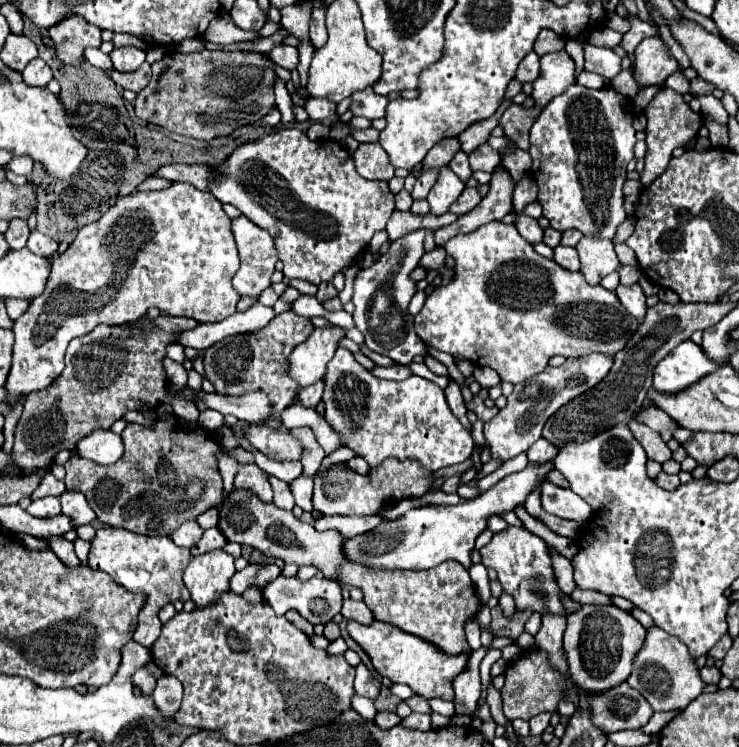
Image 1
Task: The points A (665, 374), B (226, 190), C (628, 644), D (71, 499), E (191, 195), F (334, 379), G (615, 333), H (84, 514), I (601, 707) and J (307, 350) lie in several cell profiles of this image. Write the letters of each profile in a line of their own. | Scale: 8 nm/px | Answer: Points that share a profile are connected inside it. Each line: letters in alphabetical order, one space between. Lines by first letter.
A
B
C
D H
E
F
G
I
J

